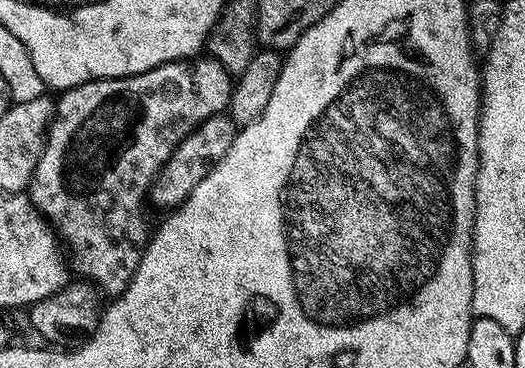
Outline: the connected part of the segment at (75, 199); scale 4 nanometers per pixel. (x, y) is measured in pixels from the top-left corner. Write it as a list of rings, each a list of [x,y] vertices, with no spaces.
[[[195,56],[190,60],[166,62],[152,70],[146,70],[140,74],[130,74],[124,78],[95,78],[92,82],[74,86],[72,90],[64,90],[58,95],[59,102],[57,98],[43,139],[43,151],[39,154],[35,172],[32,174],[29,183],[29,201],[36,211],[46,219],[50,229],[58,235],[61,242],[61,237],[63,237],[63,242],[67,245],[68,255],[66,254],[66,257],[69,259],[70,269],[72,266],[83,277],[80,279],[86,280],[92,287],[98,288],[100,291],[103,289],[108,294],[108,299],[114,300],[120,294],[123,294],[125,288],[131,282],[131,277],[137,272],[137,264],[143,255],[143,246],[140,244],[148,241],[153,230],[152,223],[147,223],[147,214],[143,211],[143,205],[149,202],[149,195],[152,193],[155,184],[155,177],[159,175],[161,168],[169,160],[169,156],[173,156],[173,152],[181,144],[181,140],[185,140],[185,136],[193,133],[200,122],[212,118],[214,114],[224,113],[230,107],[232,89],[232,75],[228,74],[223,65],[210,56]]]

